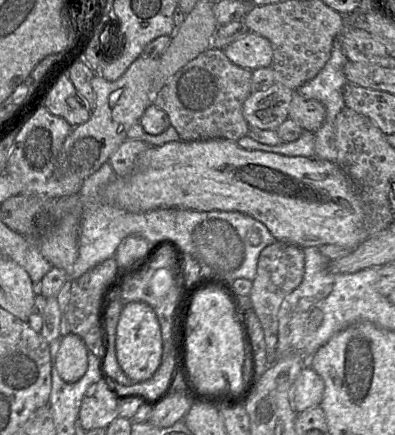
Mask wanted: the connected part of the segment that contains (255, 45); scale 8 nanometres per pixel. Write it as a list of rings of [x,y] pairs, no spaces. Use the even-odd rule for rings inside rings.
[[[249,32],[224,48],[225,55],[236,65],[253,71],[271,67],[273,51],[269,40]]]

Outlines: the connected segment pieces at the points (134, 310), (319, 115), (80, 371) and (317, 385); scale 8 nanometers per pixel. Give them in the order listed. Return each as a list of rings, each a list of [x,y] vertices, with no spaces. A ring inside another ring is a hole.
[[[142,301],[126,304],[121,311],[116,331],[117,361],[123,372],[136,382],[150,379],[161,364],[162,352],[161,329],[151,306]]]
[[[294,91],[289,106],[289,119],[299,125],[303,131],[316,132],[326,118],[324,105],[314,99],[303,97]]]
[[[74,333],[62,336],[56,355],[56,368],[68,383],[79,381],[88,368],[89,350],[82,338]]]
[[[309,365],[302,368],[292,388],[292,404],[297,413],[320,406],[324,394],[324,381]]]

